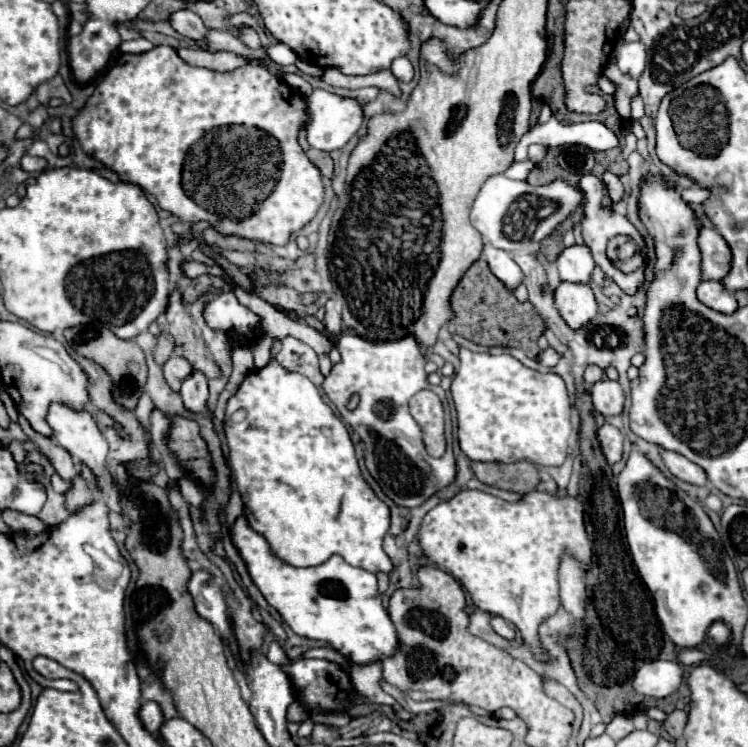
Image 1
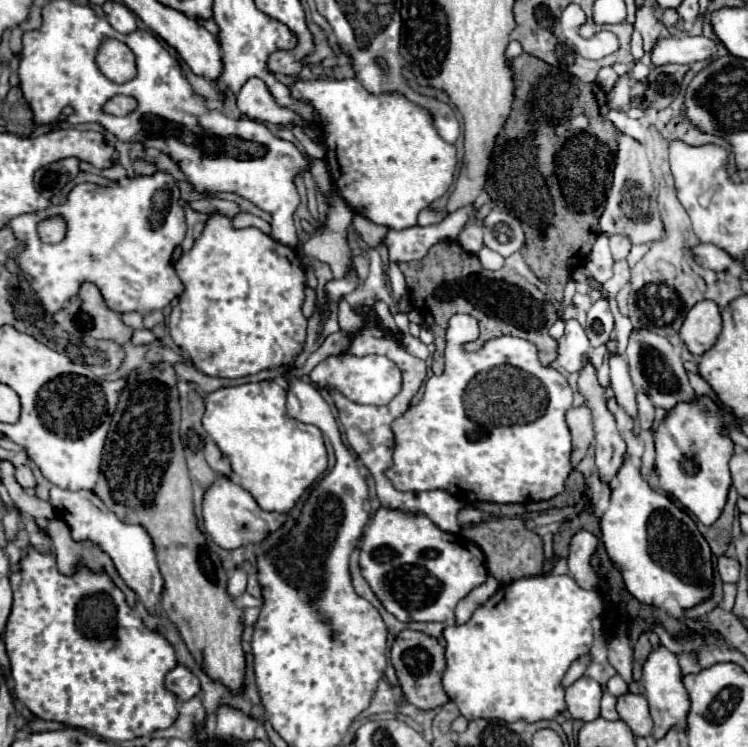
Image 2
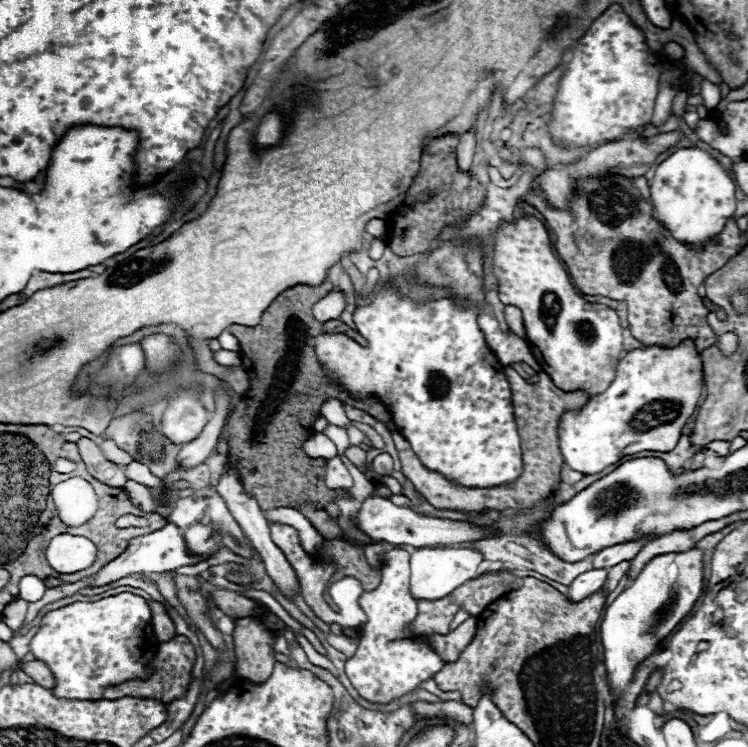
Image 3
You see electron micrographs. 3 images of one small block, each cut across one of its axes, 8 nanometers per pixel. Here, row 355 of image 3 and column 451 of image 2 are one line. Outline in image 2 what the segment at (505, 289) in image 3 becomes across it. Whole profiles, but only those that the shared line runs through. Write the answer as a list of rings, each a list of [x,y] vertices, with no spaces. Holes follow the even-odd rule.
[[[378,508],[364,528],[364,536],[360,540],[360,568],[382,606],[400,622],[416,620],[454,624],[456,604],[488,578],[486,558],[474,542],[440,530],[426,514],[408,514],[392,508]]]

